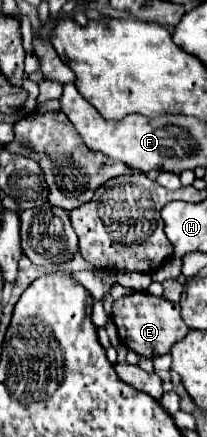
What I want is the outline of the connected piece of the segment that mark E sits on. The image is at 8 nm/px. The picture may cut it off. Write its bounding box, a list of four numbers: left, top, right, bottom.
[113,292,189,358]

